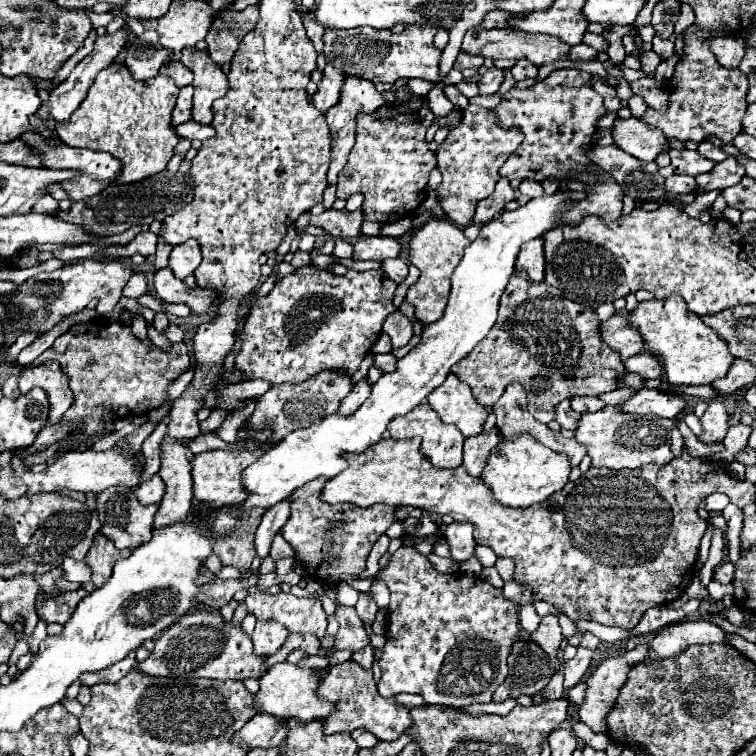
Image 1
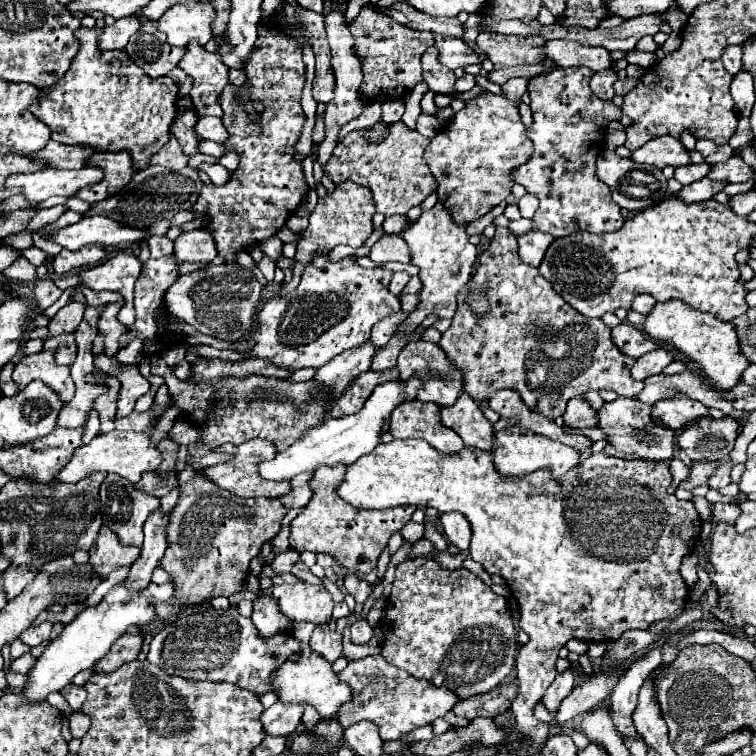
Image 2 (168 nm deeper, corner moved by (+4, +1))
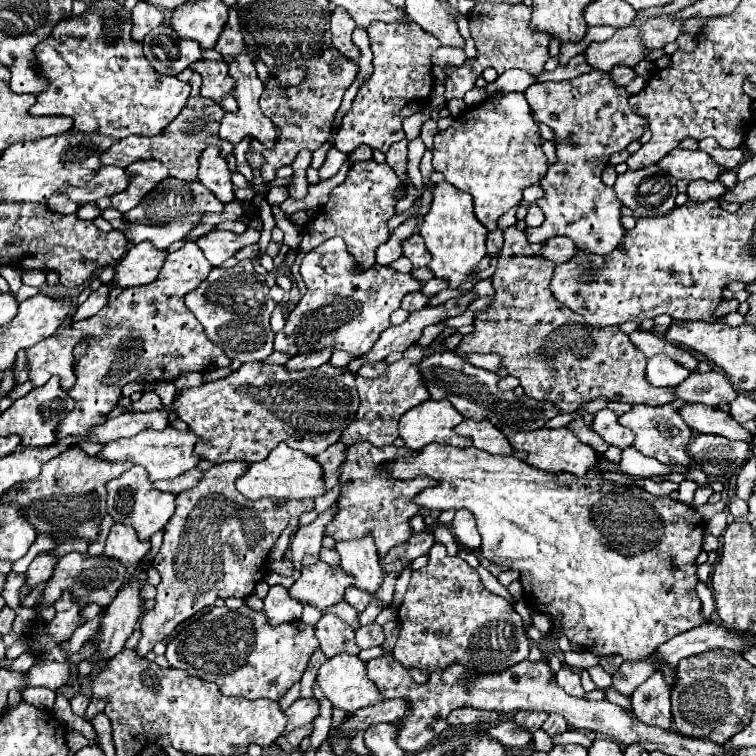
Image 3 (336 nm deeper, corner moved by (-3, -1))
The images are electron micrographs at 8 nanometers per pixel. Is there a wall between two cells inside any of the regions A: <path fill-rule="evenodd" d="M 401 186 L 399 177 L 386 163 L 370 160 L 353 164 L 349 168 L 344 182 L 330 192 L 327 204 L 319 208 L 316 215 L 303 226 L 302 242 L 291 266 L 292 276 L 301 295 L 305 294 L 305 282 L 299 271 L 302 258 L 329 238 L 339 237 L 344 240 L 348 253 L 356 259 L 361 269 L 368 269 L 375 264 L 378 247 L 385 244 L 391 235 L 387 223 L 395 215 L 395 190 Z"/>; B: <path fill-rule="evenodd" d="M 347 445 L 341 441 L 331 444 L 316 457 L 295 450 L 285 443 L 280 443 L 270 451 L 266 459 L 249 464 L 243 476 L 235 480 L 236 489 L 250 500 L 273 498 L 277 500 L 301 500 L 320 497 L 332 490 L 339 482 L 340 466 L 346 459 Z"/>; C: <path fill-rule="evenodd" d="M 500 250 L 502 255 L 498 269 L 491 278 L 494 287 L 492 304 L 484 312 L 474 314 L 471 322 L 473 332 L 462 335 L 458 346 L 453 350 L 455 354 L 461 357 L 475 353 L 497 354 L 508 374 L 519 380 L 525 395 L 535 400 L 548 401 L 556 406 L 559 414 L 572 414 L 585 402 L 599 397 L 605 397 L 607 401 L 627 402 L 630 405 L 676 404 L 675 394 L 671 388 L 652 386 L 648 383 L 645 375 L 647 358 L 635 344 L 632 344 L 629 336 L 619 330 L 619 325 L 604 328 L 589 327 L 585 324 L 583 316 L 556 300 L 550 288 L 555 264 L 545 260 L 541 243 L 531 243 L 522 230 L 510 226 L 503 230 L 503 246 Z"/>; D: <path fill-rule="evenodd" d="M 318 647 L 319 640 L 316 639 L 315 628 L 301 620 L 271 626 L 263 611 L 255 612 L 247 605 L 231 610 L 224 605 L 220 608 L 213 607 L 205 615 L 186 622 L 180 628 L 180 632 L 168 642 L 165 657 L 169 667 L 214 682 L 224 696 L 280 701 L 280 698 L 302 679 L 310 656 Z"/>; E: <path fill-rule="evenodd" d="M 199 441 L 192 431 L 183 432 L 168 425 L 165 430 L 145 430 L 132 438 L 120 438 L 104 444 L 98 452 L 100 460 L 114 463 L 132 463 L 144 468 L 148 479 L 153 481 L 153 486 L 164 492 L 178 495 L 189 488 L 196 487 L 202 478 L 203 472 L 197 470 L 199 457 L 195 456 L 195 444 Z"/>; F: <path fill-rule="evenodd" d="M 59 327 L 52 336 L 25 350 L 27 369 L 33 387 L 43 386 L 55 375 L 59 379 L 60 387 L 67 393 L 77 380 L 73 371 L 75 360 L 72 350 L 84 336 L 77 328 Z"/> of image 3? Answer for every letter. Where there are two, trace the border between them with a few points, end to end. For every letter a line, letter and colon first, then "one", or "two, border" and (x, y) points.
A: one
B: two, border (315, 457), (321, 468), (323, 485), (327, 490)
C: one
D: one
E: two, border (194, 467), (171, 478), (153, 482)
F: one

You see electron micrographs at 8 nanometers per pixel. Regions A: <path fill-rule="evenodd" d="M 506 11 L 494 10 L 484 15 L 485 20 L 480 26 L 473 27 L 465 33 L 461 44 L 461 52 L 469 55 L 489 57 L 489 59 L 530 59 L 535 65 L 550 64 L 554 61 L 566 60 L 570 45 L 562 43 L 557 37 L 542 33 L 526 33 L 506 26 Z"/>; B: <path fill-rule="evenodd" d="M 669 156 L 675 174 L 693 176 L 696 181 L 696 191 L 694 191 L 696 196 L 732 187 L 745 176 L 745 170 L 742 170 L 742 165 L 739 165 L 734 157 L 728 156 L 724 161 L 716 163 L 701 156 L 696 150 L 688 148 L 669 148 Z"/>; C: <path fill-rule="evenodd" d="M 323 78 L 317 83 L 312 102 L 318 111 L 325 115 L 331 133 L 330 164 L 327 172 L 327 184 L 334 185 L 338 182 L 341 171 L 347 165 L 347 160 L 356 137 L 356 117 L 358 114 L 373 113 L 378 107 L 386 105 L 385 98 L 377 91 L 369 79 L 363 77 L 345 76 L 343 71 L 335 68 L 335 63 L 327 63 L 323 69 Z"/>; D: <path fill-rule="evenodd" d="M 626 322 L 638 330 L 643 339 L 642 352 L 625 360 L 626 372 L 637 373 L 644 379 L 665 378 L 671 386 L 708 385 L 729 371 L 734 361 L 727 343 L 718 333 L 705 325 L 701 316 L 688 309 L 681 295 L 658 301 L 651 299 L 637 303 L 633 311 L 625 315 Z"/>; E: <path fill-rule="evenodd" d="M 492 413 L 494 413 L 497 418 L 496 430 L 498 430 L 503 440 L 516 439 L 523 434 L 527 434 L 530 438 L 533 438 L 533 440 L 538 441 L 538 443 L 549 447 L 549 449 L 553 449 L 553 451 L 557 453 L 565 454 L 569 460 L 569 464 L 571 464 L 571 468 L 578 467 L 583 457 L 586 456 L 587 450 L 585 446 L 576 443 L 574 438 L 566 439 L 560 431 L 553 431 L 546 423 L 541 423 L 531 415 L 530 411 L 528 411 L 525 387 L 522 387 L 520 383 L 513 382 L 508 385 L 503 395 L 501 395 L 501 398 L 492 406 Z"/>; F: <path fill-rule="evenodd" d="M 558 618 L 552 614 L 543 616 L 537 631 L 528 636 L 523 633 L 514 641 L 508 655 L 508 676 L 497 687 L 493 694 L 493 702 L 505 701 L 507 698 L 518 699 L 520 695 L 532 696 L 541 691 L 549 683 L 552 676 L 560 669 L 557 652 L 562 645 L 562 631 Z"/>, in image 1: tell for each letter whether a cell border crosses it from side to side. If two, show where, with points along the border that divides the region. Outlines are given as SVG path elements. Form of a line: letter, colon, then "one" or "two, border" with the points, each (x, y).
A: two, border (479, 26), (485, 28), (506, 27)
B: two, border (716, 163), (710, 170), (701, 172), (694, 178)
C: two, border (346, 76), (340, 89), (338, 101), (323, 113)
D: two, border (642, 351), (651, 353), (658, 360), (663, 376)
E: one
F: two, border (530, 636), (546, 656), (548, 665), (554, 673)

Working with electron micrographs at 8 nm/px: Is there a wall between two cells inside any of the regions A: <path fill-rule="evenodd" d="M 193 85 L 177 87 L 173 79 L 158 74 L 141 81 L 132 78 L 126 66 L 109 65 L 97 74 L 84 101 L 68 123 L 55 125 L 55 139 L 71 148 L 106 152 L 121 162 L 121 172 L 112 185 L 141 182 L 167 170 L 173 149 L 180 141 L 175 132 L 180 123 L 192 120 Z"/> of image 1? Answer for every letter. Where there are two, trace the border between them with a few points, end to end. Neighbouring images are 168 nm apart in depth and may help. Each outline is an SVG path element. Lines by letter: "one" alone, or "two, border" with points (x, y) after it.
A: two, border (180, 88), (171, 114), (171, 124), (174, 129)

